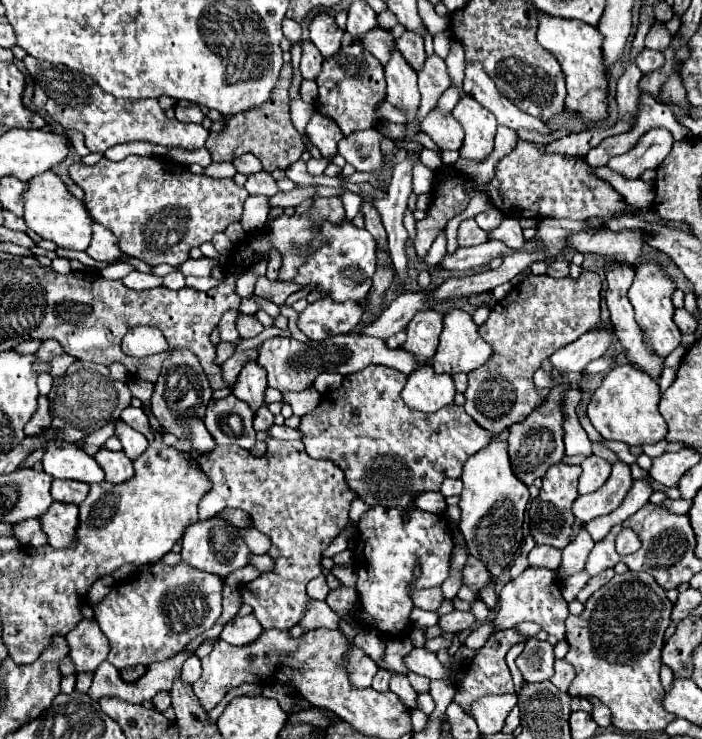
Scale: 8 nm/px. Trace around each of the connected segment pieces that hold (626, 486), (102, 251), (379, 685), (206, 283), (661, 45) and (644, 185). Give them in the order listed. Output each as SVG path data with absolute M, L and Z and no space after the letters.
M624 462L612 464L612 474L602 488L598 488L596 492L592 492L588 496L576 498L576 502L572 504L574 516L586 524L596 516L610 514L612 510L616 510L622 504L622 500L626 498L626 494L632 488L632 484L634 484L634 480L630 476L630 468Z
M92 222L92 242L86 254L96 262L114 262L122 256L114 234L110 234L110 230L106 230L104 226L98 226L98 222Z
M378 670L376 676L374 676L374 682L372 682L372 688L378 690L378 692L386 692L388 690L388 680L390 680L390 672L386 670Z
M188 276L185 278L186 286L194 288L199 291L208 291L217 287L222 280L214 279L213 277L194 277Z
M654 22L654 26L650 28L650 34L646 34L646 48L652 50L664 50L670 44L672 34L666 30L666 26L662 22Z
M606 166L592 168L592 172L598 178L610 182L614 186L614 190L618 190L630 206L634 206L634 208L652 208L652 204L654 204L654 188L648 182L644 182L640 178L638 180L626 180L626 178L618 176L616 172L612 172Z

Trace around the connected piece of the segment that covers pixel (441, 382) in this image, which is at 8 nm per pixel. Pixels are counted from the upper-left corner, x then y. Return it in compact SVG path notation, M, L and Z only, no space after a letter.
M422 366L408 376L402 400L410 410L436 412L454 400L454 382L450 374L436 374L432 366Z

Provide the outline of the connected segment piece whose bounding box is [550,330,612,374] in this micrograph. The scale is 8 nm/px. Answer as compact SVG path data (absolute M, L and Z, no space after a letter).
M592 330L584 336L580 336L578 340L574 340L572 344L554 352L550 356L550 362L560 374L582 372L586 368L586 364L604 356L604 352L610 346L610 338L612 336L604 330Z

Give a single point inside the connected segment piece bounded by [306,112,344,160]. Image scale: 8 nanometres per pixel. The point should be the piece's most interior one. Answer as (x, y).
(323, 133)

